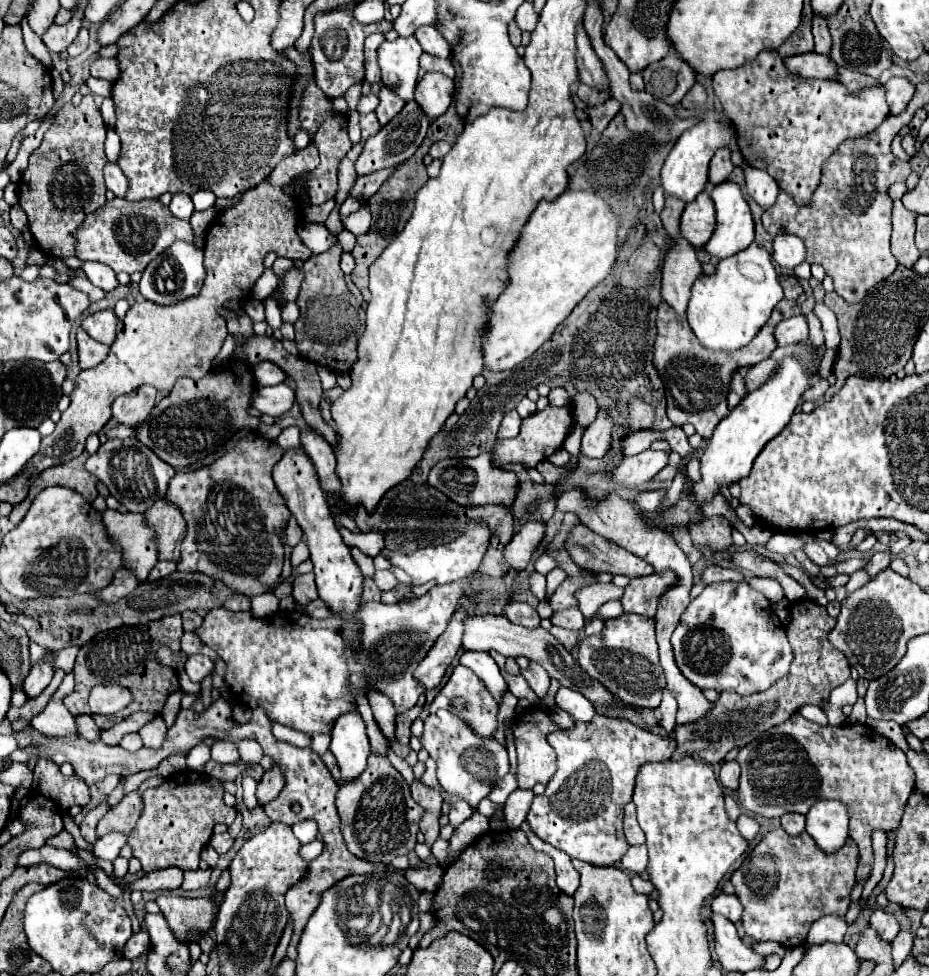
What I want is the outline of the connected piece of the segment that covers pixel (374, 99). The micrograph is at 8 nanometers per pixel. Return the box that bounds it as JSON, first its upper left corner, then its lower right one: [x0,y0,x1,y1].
[356,94,378,114]

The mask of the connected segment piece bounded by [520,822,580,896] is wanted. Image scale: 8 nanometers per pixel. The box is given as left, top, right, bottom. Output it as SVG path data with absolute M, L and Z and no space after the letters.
M522 822L522 826L520 826L524 832L526 832L526 836L528 836L528 840L530 840L530 844L532 844L532 848L534 850L540 850L540 852L546 852L546 854L550 854L552 858L554 858L554 866L556 866L556 884L558 884L558 888L564 892L564 894L568 894L568 896L572 896L574 894L574 890L578 888L578 880L580 880L580 874L576 872L576 868L572 866L572 860L570 860L570 856L568 854L564 854L562 850L558 850L558 848L554 848L554 846L550 846L550 844L546 844L544 840L540 840L538 836L532 836L530 834L530 826L526 824L526 822Z

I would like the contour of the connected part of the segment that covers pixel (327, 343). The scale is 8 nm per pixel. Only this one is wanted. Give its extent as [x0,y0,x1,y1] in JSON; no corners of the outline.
[294,246,366,374]

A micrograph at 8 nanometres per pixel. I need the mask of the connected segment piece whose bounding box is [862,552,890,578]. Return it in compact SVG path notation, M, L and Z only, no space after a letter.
M880 552L880 554L874 554L872 558L870 558L870 562L862 568L862 570L866 570L872 578L880 572L880 570L884 570L884 568L888 568L888 564L890 564L890 554L884 554L884 552Z

